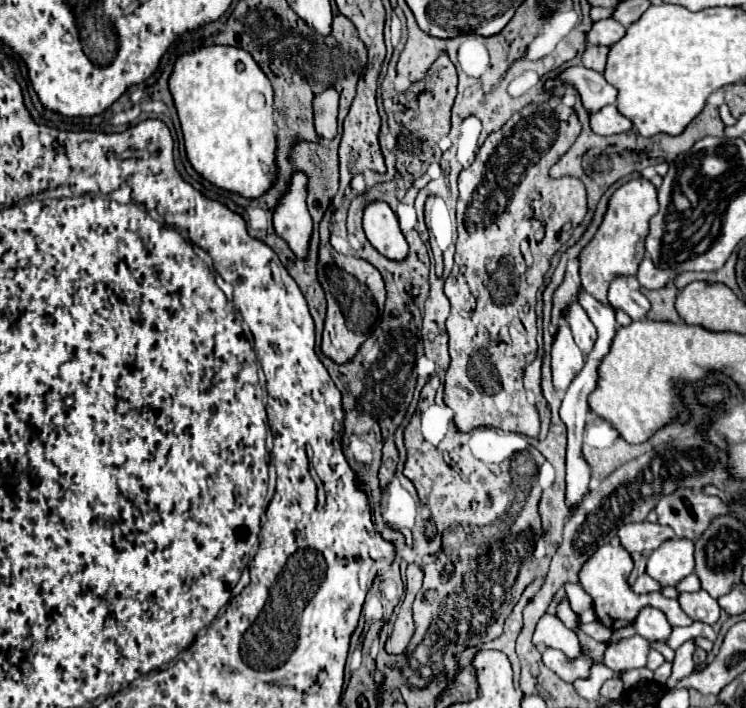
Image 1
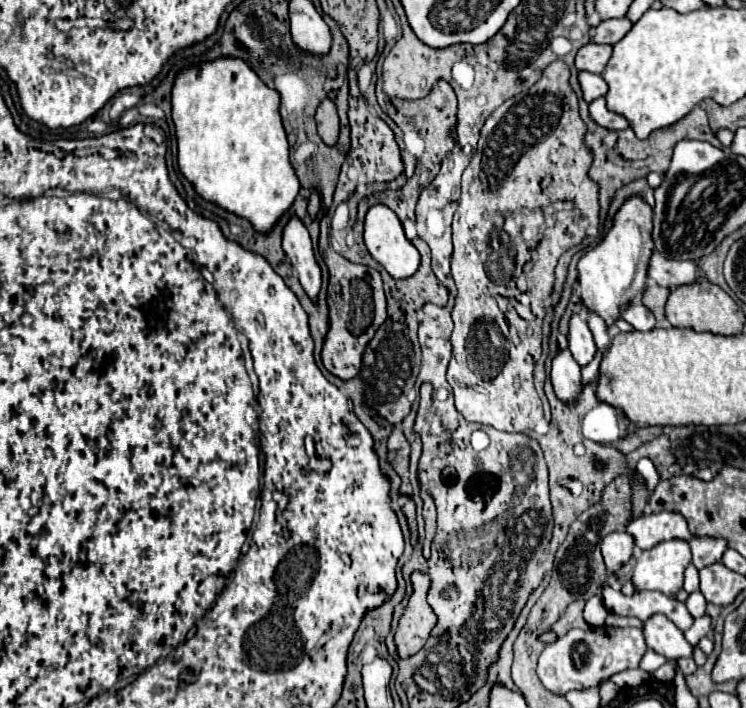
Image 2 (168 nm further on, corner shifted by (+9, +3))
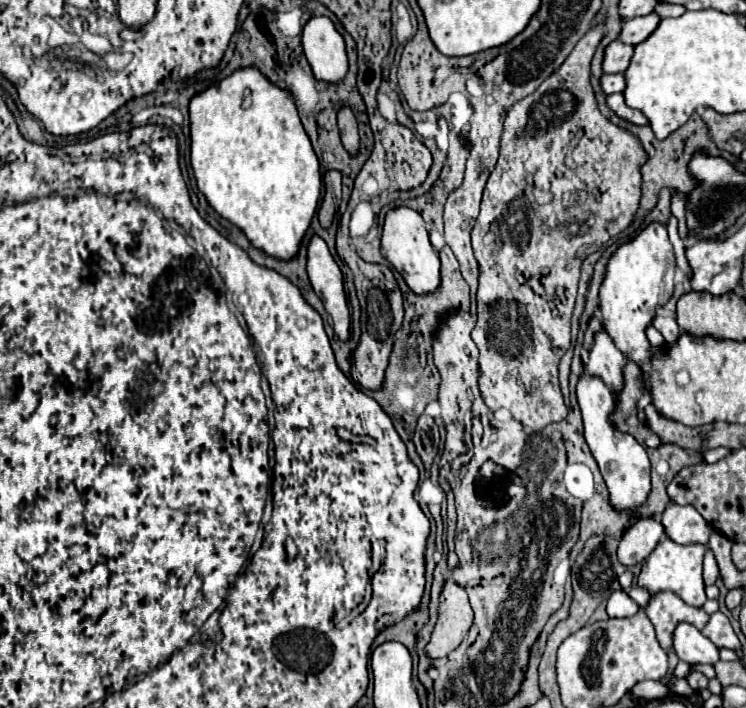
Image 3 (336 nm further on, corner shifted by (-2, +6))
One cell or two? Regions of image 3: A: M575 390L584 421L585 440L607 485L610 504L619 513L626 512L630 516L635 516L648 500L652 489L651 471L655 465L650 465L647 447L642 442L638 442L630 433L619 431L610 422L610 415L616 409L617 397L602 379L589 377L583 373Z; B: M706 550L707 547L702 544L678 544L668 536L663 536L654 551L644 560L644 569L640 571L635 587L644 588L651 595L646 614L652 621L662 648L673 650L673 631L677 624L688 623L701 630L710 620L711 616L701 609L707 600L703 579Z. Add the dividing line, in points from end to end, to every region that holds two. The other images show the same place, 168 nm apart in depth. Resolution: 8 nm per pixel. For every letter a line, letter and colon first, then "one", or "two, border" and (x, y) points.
A: one
B: two, border (651, 596), (660, 591), (671, 591), (688, 604), (700, 608)

